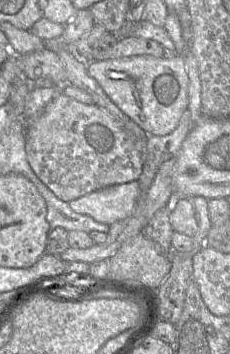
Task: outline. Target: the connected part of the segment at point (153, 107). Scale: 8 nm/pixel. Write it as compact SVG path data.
M186 52L171 60L139 55L86 63L88 74L124 114L148 135L165 136L177 128L188 109L189 77L185 55Z

